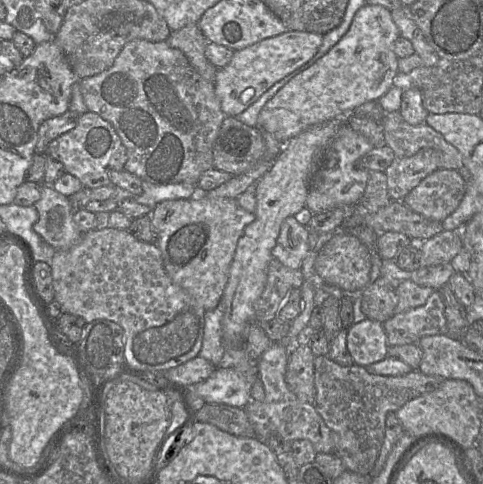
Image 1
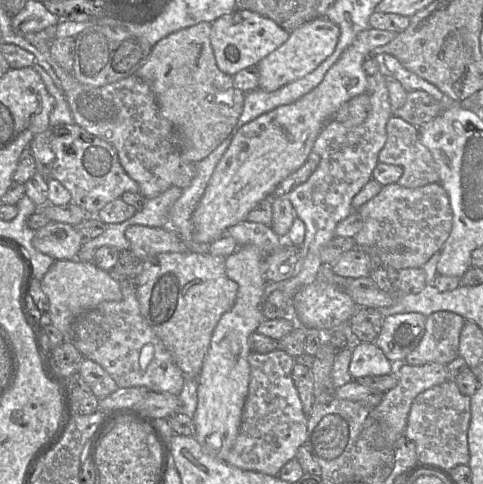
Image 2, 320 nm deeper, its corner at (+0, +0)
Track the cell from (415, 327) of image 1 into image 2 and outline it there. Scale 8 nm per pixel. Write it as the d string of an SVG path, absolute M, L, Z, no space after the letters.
M450 311L430 314L426 317L423 337L404 362L411 366L449 364L459 356L460 334L464 323L462 316Z

